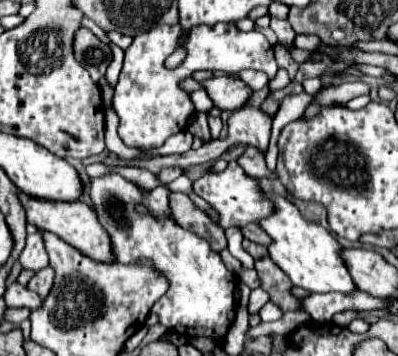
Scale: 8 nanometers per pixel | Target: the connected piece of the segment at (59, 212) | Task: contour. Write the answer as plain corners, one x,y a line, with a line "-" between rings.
19,192
19,198
27,210
27,222
35,224
39,230
49,230
53,234
57,234
63,242
75,246
81,254
93,258
95,262
115,262
117,258
113,258
113,248
109,242
109,234
105,234
105,228
101,226
101,222
97,222
97,212
83,204
81,200
77,202
51,202
51,200
37,200
37,198
29,198
27,194

